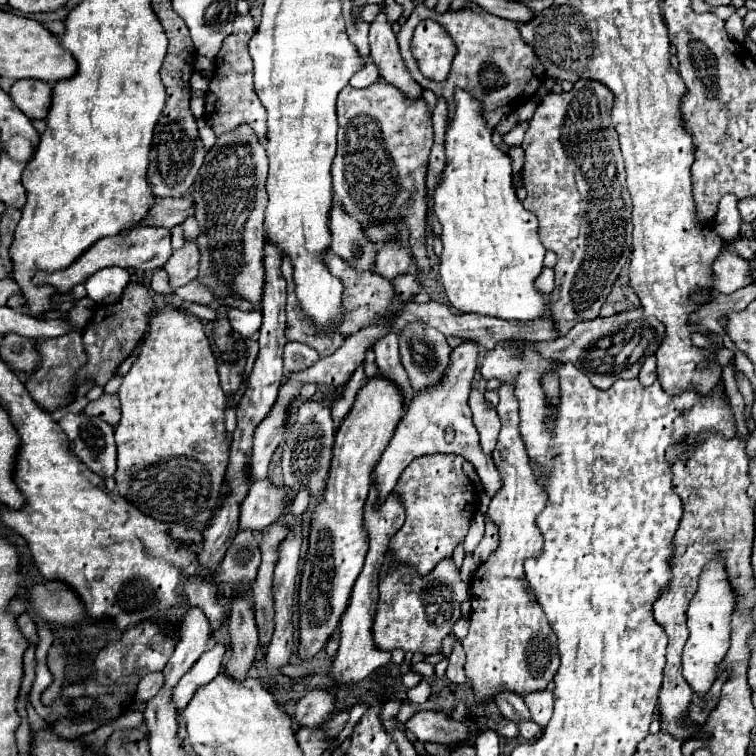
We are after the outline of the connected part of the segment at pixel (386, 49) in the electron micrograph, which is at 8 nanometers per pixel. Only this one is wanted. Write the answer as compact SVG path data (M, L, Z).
M384 9L370 23L370 57L378 65L382 79L388 79L388 83L398 87L410 99L420 97L422 93L420 85L414 79L410 79L410 73L406 71L406 67L402 67L396 35L386 19Z

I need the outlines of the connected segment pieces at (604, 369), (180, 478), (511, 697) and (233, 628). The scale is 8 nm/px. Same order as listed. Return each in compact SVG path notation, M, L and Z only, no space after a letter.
M636 307L620 315L580 321L564 337L554 341L538 341L532 347L548 361L558 359L560 363L572 363L590 379L594 387L608 389L616 379L638 377L644 359L658 351L664 337L664 325L654 317L646 317L642 313L642 307Z
M172 303L150 313L148 329L140 341L140 355L124 375L118 389L122 417L116 425L118 469L114 473L118 493L144 515L180 525L204 523L216 507L220 485L228 467L228 443L224 429L226 395L218 379L218 363L198 317L186 315Z
M498 691L494 697L492 697L494 705L500 709L500 713L506 717L506 719L512 719L512 721L522 721L522 719L530 719L530 713L522 701L520 695L516 693L510 693L510 691Z
M238 599L238 603L230 603L228 617L228 633L232 643L232 659L226 663L226 671L234 679L242 679L248 673L248 667L254 661L256 645L258 645L258 627L254 621L254 611L246 599Z

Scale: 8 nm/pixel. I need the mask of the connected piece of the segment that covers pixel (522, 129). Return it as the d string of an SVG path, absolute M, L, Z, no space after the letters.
M522 121L522 123L518 123L506 137L504 137L504 141L512 147L512 145L520 145L520 141L524 139L524 133L526 133L526 129L528 129L528 121Z

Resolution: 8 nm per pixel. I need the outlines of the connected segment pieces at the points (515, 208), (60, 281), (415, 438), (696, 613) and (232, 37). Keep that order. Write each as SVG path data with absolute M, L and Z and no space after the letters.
M454 89L454 105L456 105L454 117L450 119L450 123L446 127L446 143L444 143L444 149L446 149L446 167L438 175L440 181L434 187L434 207L432 207L434 217L442 223L442 235L440 235L440 239L442 239L444 249L442 249L442 255L440 255L440 279L442 279L442 285L446 289L448 301L460 313L480 313L480 315L500 317L500 319L518 319L518 321L538 319L544 313L544 297L542 297L542 293L538 293L534 289L534 279L542 271L542 259L544 259L544 253L546 253L546 249L538 241L538 233L536 233L538 231L538 219L528 209L524 209L522 201L516 195L516 189L514 189L514 183L512 183L512 163L510 163L510 157L508 157L508 153L500 151L494 145L494 141L492 141L494 129L488 127L488 121L484 117L484 105L476 97L472 97L468 91L464 91L464 89Z
M138 225L126 237L104 237L104 239L98 239L90 249L86 249L66 269L54 271L54 273L38 271L32 281L34 281L34 285L52 285L56 291L68 293L74 285L82 283L86 277L90 277L100 267L118 265L118 267L126 267L126 269L132 267L136 271L148 271L148 269L164 267L164 263L168 261L170 255L172 255L172 247L170 247L170 231L168 229L162 229L162 227L160 229L154 229L154 227L148 227L148 225Z
M464 341L458 347L452 349L452 363L450 371L446 371L446 379L434 391L426 391L426 395L416 395L410 401L410 407L406 409L406 415L402 417L402 423L398 425L398 431L394 433L394 439L390 441L390 447L382 453L380 461L374 467L374 487L378 489L378 503L386 499L386 495L392 493L398 475L404 471L404 467L426 453L456 453L462 455L466 461L470 461L482 483L484 491L492 497L500 483L498 469L494 467L494 461L490 455L482 455L478 447L478 433L472 423L472 413L468 407L468 393L470 393L470 383L472 377L478 369L478 343L476 341Z
M716 559L714 563L710 563L702 571L698 591L692 597L690 607L688 607L690 637L684 645L682 665L684 665L684 679L692 685L692 689L698 695L704 695L710 689L712 681L716 679L716 667L730 647L730 615L732 615L732 609L734 609L734 593L730 591L722 561Z
M236 15L234 31L224 39L218 59L214 59L214 75L210 79L210 87L206 91L206 121L214 129L216 137L226 131L234 131L242 125L252 127L258 139L266 137L266 109L262 107L258 95L254 93L252 83L252 59L248 53L248 41L254 35L256 25L250 15Z

